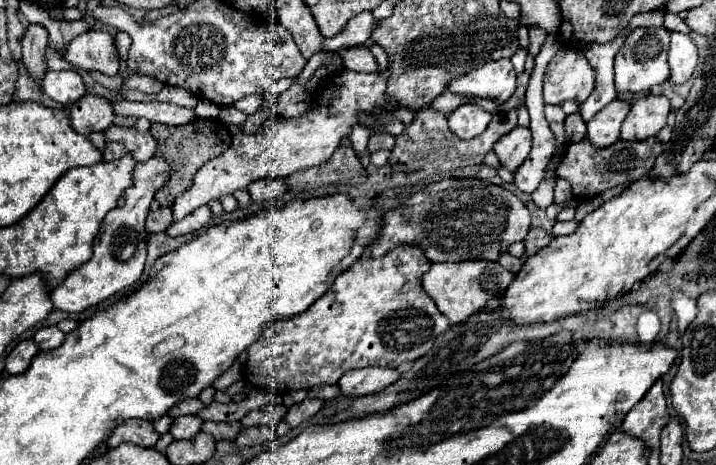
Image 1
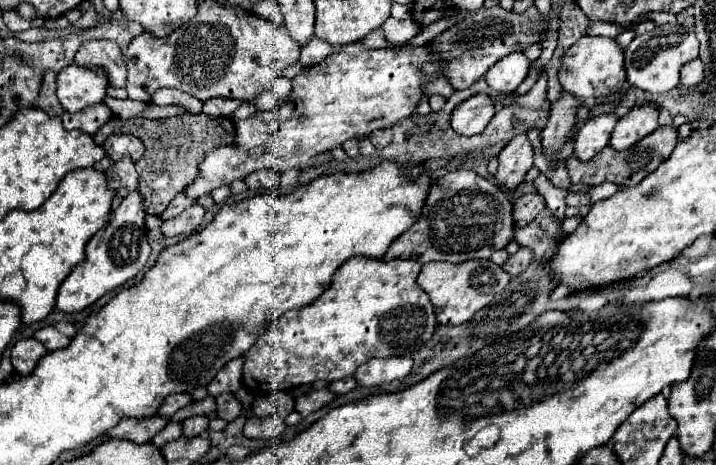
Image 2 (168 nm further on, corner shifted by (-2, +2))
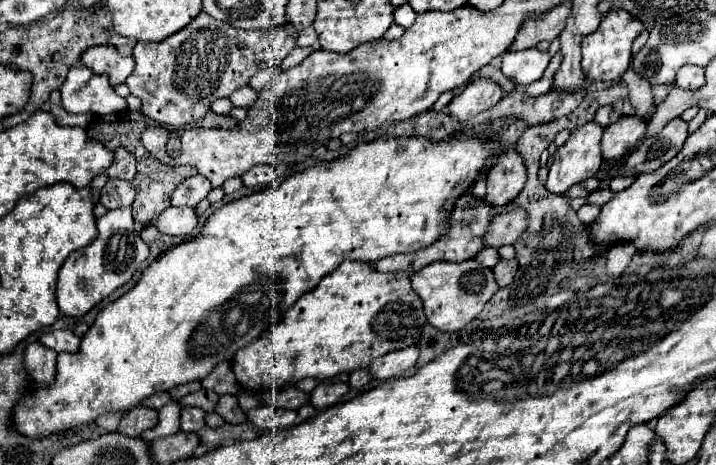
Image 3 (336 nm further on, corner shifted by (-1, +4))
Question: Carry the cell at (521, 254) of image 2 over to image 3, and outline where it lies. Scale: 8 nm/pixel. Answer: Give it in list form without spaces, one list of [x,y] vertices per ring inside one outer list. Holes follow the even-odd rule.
[[[500,260],[500,262],[492,268],[496,284],[498,284],[500,288],[508,286],[508,284],[512,282],[516,270],[518,270],[518,262],[516,262],[516,260]]]

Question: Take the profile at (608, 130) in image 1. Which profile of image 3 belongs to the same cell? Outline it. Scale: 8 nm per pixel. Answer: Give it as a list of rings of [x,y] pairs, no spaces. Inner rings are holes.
[[[588,122],[586,126],[574,130],[564,146],[560,146],[550,164],[548,180],[544,188],[552,194],[566,194],[570,186],[592,178],[600,164],[600,138],[604,128],[596,122]]]

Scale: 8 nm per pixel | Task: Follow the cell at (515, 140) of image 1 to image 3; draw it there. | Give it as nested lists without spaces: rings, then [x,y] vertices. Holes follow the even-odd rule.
[[[510,148],[500,156],[498,164],[488,172],[488,194],[486,202],[494,208],[510,204],[524,188],[526,168],[520,154]]]

